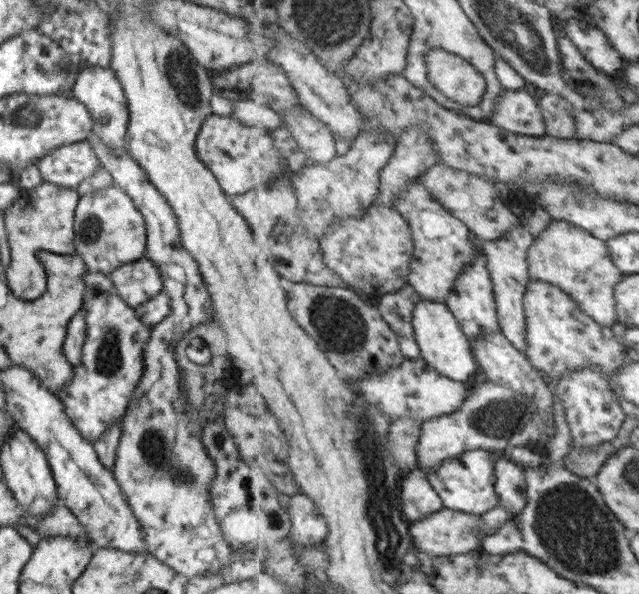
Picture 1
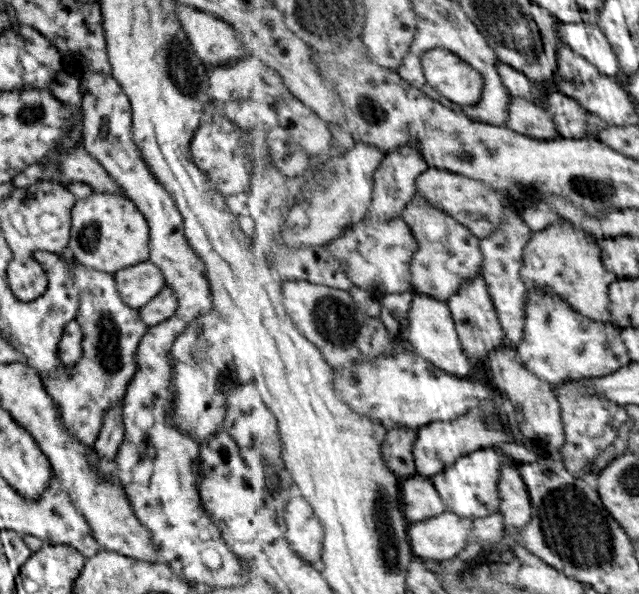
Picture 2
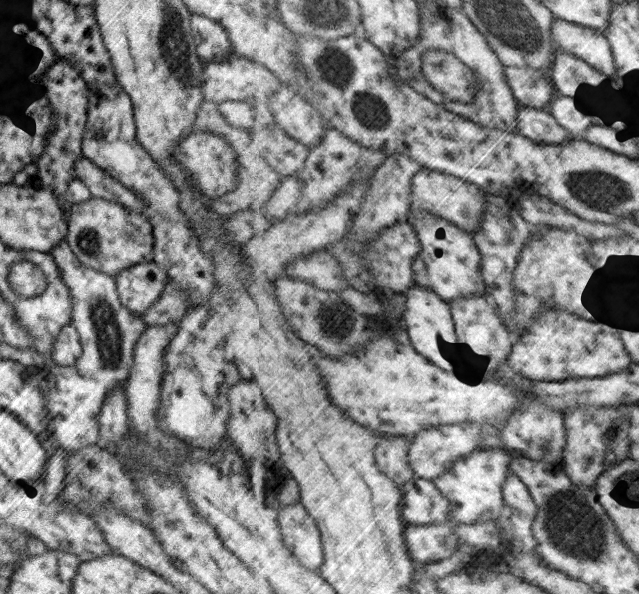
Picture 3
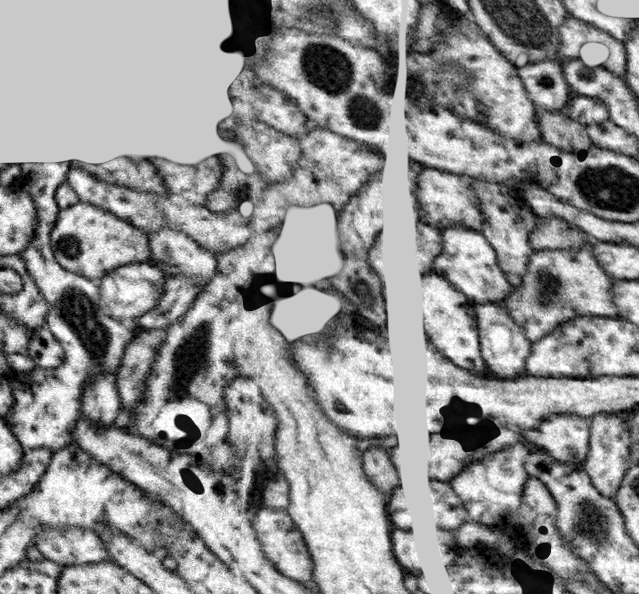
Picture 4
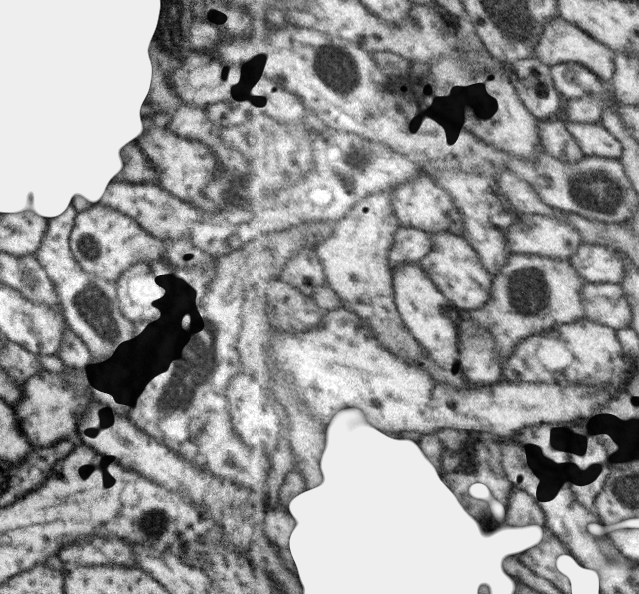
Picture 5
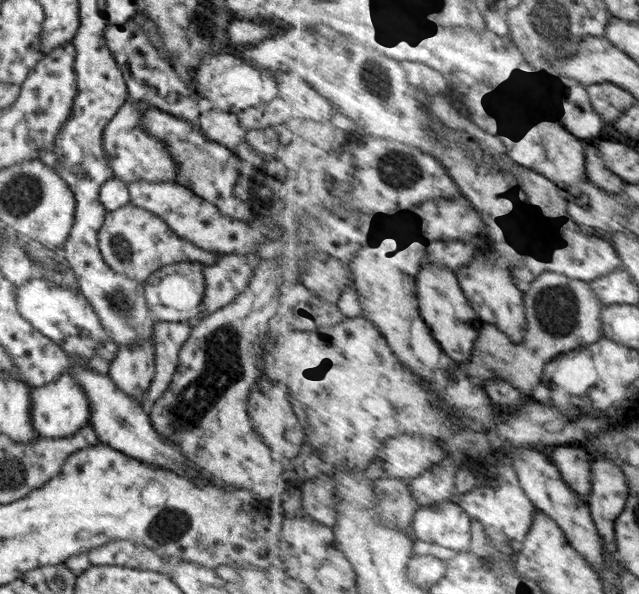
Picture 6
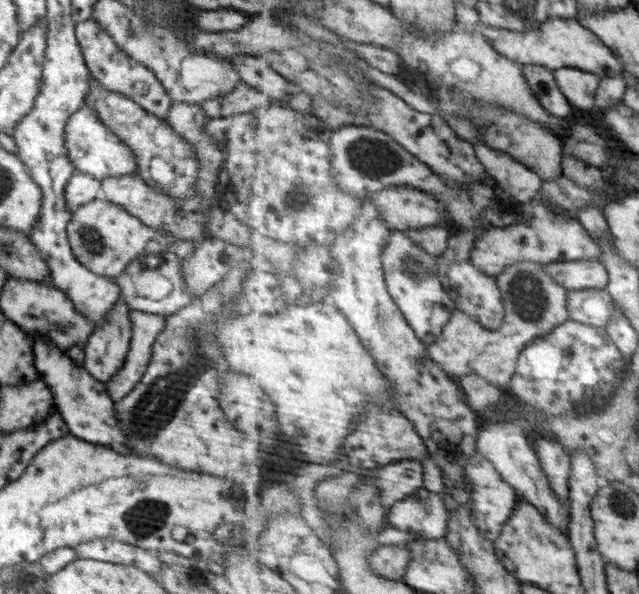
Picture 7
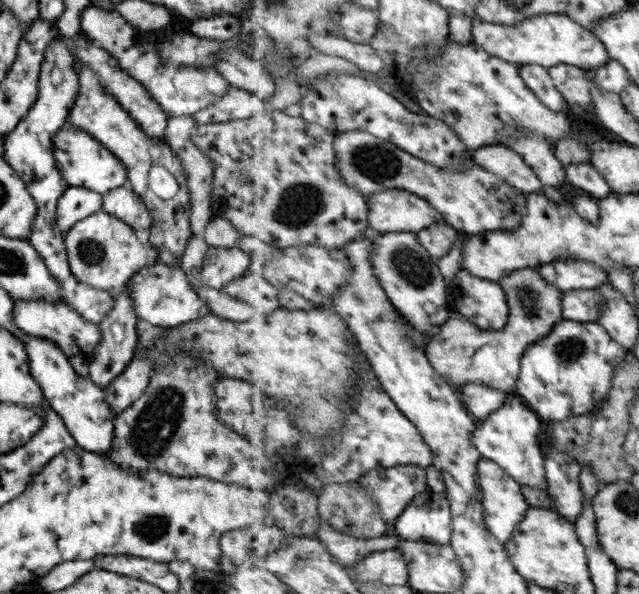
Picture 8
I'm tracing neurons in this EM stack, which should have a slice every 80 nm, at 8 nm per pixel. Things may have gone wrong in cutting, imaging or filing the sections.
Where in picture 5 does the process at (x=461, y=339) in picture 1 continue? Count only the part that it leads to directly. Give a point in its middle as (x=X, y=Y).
(x=428, y=313)

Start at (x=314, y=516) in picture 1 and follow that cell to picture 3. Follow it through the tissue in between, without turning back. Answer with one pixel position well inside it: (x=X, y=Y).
(x=300, y=532)

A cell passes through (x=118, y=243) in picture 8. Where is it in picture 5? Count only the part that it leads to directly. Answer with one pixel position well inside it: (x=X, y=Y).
(x=103, y=242)

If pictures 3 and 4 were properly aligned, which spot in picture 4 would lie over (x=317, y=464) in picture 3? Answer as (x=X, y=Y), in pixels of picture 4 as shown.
(x=308, y=465)

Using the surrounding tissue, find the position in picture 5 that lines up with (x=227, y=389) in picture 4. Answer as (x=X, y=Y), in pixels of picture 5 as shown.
(x=229, y=389)

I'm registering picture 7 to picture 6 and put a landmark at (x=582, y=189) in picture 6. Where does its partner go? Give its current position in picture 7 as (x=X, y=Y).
(x=551, y=172)

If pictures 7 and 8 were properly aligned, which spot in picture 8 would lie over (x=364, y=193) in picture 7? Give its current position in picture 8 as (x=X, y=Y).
(x=362, y=196)

